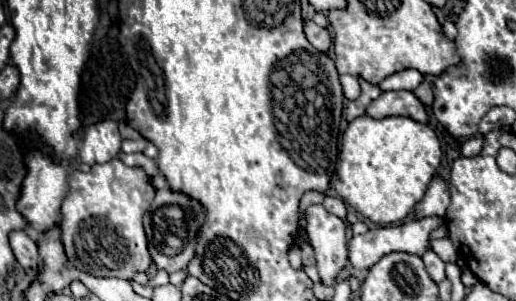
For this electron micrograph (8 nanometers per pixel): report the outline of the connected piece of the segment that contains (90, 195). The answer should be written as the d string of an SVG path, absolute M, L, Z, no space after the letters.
M120 158L96 164L88 172L74 172L68 194L60 206L62 244L68 264L98 278L126 278L146 272L152 264L142 216L148 212L156 190L144 168L126 166Z

